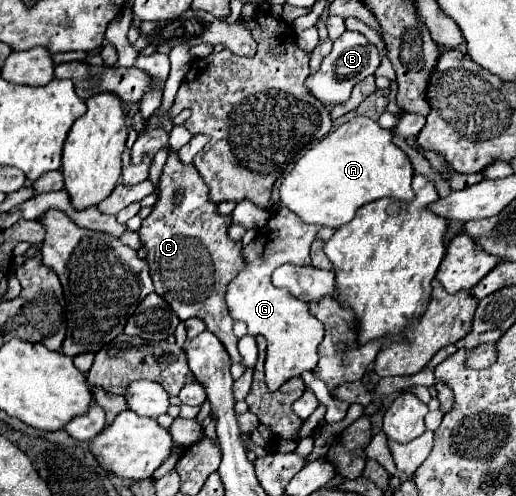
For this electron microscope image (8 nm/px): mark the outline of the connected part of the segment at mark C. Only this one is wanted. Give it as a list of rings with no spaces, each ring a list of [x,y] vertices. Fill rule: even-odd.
[[[174,156],[168,158],[160,176],[160,184],[182,184],[184,198],[174,208],[172,190],[162,190],[152,214],[142,220],[138,230],[156,294],[160,294],[172,306],[180,320],[202,318],[206,328],[224,344],[232,362],[242,362],[242,356],[236,348],[238,338],[232,332],[232,316],[226,306],[226,288],[246,266],[242,244],[228,238],[232,216],[218,214],[216,204],[208,200],[208,188],[204,180],[200,174],[196,174],[192,164],[182,164]]]

